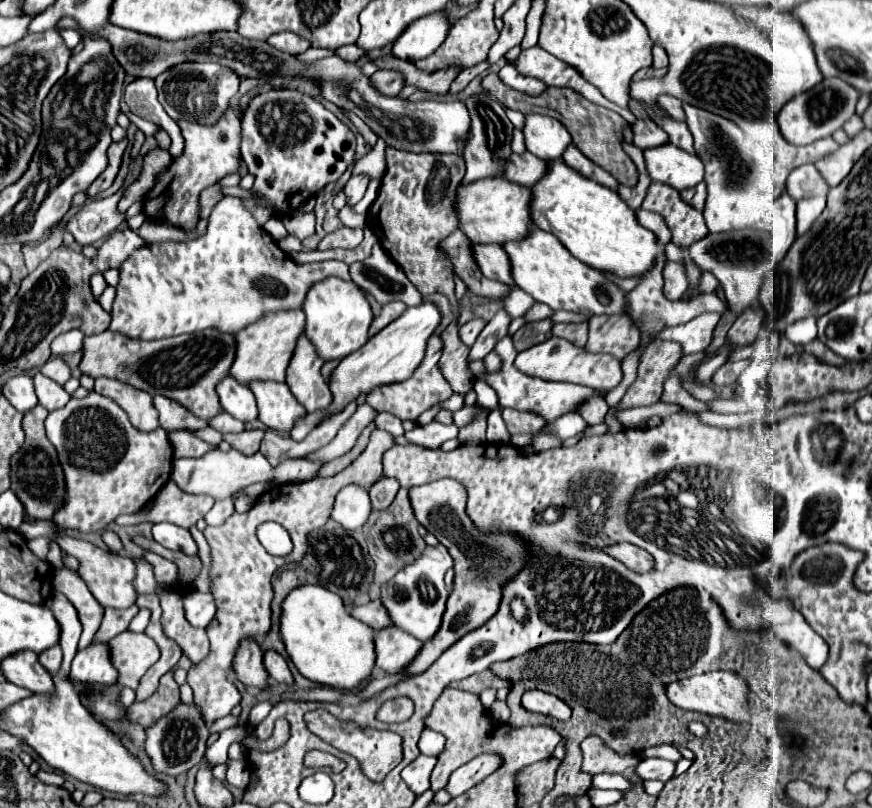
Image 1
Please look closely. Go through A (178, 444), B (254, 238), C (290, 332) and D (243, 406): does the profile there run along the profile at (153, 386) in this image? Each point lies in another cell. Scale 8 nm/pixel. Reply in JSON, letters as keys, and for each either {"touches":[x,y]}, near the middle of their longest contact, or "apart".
{"A":"apart","B":{"touches":[168,337]},"C":{"touches":[234,353]},"D":{"touches":[216,392]}}

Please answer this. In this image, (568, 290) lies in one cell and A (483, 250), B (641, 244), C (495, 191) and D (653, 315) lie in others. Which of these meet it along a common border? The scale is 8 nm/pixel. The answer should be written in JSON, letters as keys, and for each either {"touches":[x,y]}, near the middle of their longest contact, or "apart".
{"A":{"touches":[509,263]},"B":{"touches":[568,249]},"C":{"touches":[519,238]},"D":{"touches":[626,303]}}

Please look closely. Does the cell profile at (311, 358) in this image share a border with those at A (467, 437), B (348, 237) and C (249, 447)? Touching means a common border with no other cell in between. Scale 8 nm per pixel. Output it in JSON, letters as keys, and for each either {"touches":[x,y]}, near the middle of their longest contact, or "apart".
{"A":"apart","B":"apart","C":"apart"}

